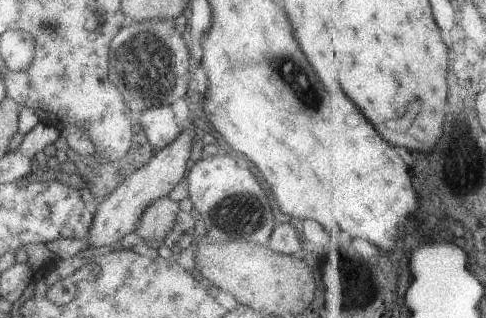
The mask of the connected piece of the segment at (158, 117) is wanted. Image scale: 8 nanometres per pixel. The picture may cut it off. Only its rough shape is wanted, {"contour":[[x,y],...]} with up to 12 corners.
{"contour":[[170,105],[133,116],[154,151],[179,135]]}

